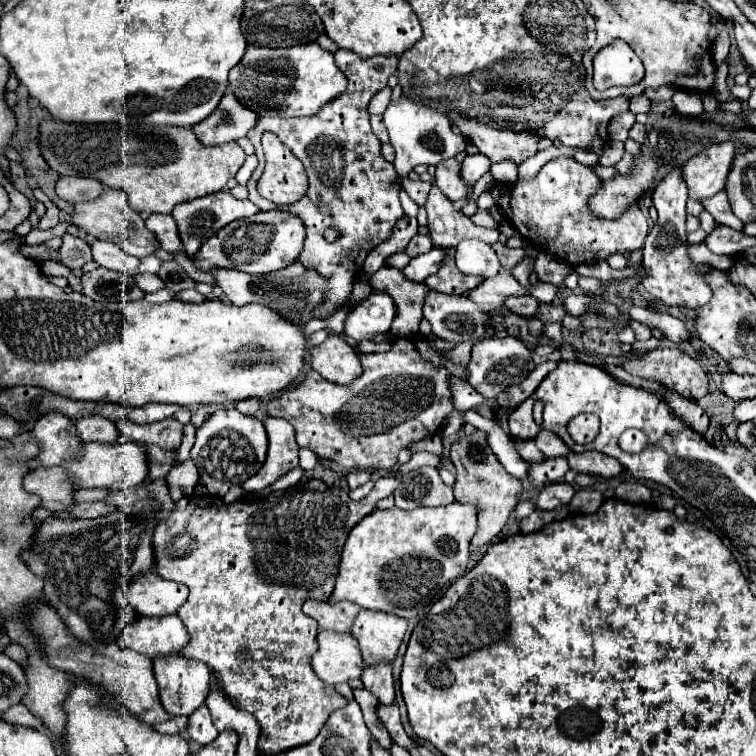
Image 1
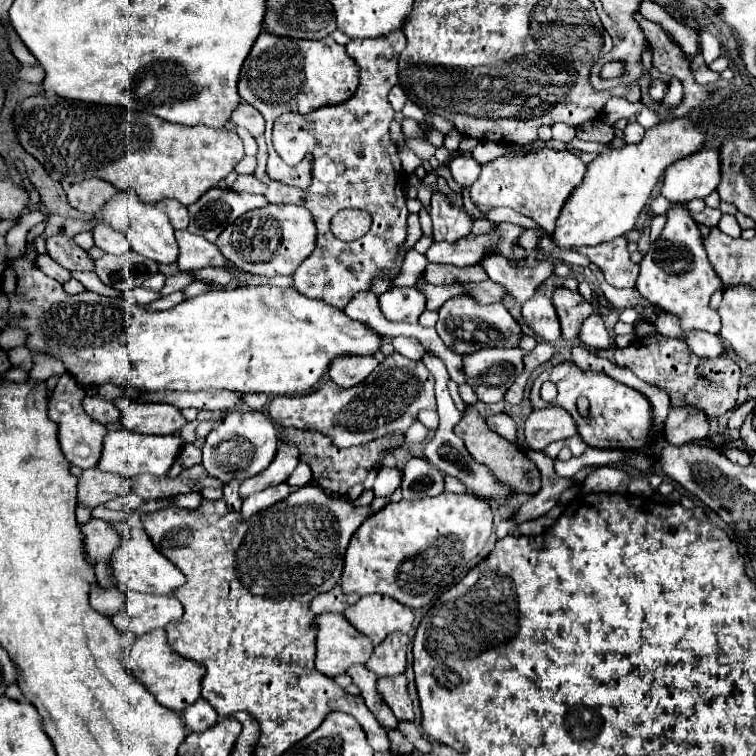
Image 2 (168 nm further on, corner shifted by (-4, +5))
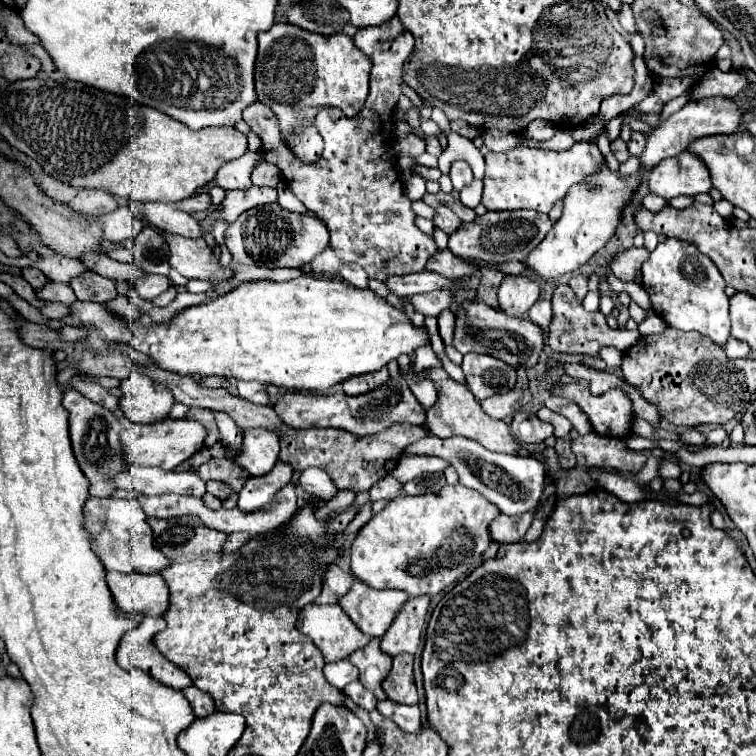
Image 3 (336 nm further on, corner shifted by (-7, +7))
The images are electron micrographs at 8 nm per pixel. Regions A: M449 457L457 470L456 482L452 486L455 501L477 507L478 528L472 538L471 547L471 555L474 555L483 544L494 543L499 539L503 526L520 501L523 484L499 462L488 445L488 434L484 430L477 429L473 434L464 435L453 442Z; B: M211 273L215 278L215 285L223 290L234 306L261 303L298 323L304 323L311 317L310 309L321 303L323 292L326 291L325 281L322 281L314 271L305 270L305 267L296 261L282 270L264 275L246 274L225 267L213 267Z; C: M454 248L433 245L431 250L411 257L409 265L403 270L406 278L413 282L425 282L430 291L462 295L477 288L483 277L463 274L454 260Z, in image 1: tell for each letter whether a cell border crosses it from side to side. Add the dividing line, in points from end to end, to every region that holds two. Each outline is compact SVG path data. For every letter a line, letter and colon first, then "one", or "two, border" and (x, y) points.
A: one
B: one
C: two, border (445, 248), (443, 263), (425, 281)

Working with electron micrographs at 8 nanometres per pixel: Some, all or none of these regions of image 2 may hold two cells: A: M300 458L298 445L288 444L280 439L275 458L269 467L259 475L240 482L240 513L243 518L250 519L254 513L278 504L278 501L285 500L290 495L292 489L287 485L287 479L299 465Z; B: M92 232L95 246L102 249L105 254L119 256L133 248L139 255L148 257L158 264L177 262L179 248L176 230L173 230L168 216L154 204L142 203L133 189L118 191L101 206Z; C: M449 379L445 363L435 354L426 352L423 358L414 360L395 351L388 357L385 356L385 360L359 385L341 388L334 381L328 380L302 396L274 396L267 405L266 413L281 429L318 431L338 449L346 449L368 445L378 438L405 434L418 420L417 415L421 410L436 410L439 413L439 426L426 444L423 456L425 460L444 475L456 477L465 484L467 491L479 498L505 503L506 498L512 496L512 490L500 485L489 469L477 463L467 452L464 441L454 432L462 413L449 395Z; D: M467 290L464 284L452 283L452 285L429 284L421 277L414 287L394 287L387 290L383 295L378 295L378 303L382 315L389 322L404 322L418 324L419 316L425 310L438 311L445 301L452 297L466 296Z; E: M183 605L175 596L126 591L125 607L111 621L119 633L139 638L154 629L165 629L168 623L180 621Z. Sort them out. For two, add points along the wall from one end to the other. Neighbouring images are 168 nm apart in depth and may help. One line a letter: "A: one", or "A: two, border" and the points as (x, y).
A: two, border (286, 482), (271, 485), (242, 498)
B: two, border (97, 221), (99, 220), (118, 230), (130, 247)
C: two, border (420, 359), (433, 377), (436, 409)
D: two, border (414, 287), (423, 294), (426, 309)
E: one

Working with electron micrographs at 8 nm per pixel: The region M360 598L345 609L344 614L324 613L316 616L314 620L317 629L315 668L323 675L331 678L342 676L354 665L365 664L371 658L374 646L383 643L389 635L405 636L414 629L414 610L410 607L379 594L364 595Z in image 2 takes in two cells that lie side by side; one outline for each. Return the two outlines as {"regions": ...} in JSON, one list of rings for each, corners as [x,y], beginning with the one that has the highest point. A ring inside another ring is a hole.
{"regions":[[[[379,594],[364,595],[345,609],[344,616],[358,631],[378,646],[389,635],[407,635],[413,631],[414,610],[391,597]]],[[[321,614],[316,616],[314,626],[317,629],[315,668],[323,675],[328,675],[331,678],[342,676],[354,665],[365,664],[371,658],[374,645],[372,645],[369,637],[358,631],[347,621],[344,614]]]]}

